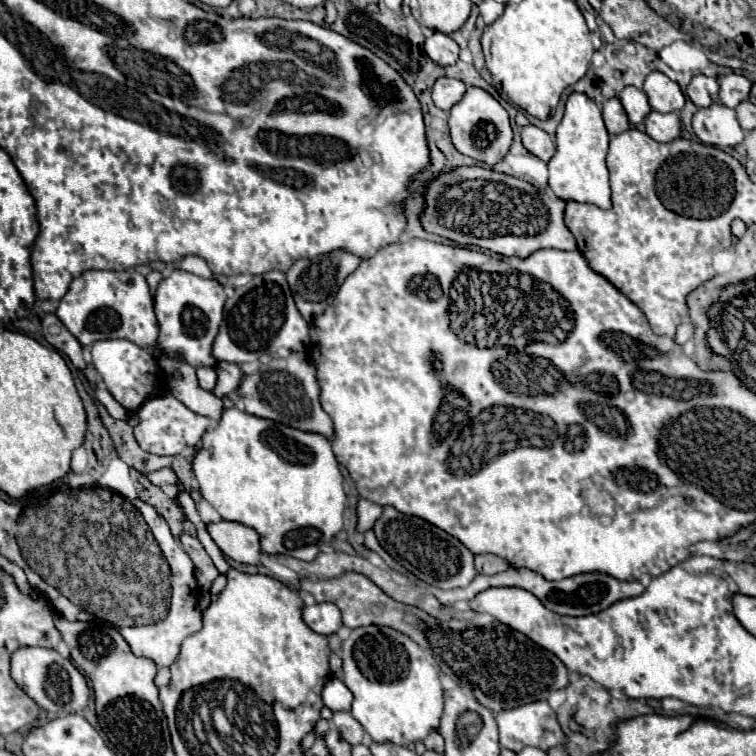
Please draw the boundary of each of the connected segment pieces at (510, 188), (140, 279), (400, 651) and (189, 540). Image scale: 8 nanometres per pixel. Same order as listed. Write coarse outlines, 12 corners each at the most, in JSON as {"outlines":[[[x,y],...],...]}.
{"outlines":[[[468,166],[428,186],[422,226],[528,258],[576,250],[564,200]],[[88,270],[56,316],[90,346],[156,346],[146,278]],[[380,626],[342,642],[350,712],[374,742],[438,728],[440,678]],[[182,534],[180,542],[195,566],[198,586],[209,592],[218,570],[198,538]]]}

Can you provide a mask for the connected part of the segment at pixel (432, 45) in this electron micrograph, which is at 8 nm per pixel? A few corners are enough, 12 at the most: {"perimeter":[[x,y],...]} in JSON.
{"perimeter":[[442,32],[424,42],[426,54],[440,66],[458,60],[458,44]]}

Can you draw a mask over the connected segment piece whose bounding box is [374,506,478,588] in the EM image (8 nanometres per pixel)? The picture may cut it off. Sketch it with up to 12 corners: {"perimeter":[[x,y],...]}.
{"perimeter":[[386,506],[374,534],[408,572],[468,586],[474,554],[422,518]]}

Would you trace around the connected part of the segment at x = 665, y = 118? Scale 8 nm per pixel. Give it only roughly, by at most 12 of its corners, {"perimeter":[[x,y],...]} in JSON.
{"perimeter":[[652,110],[644,118],[644,130],[656,142],[680,136],[676,112]]}

